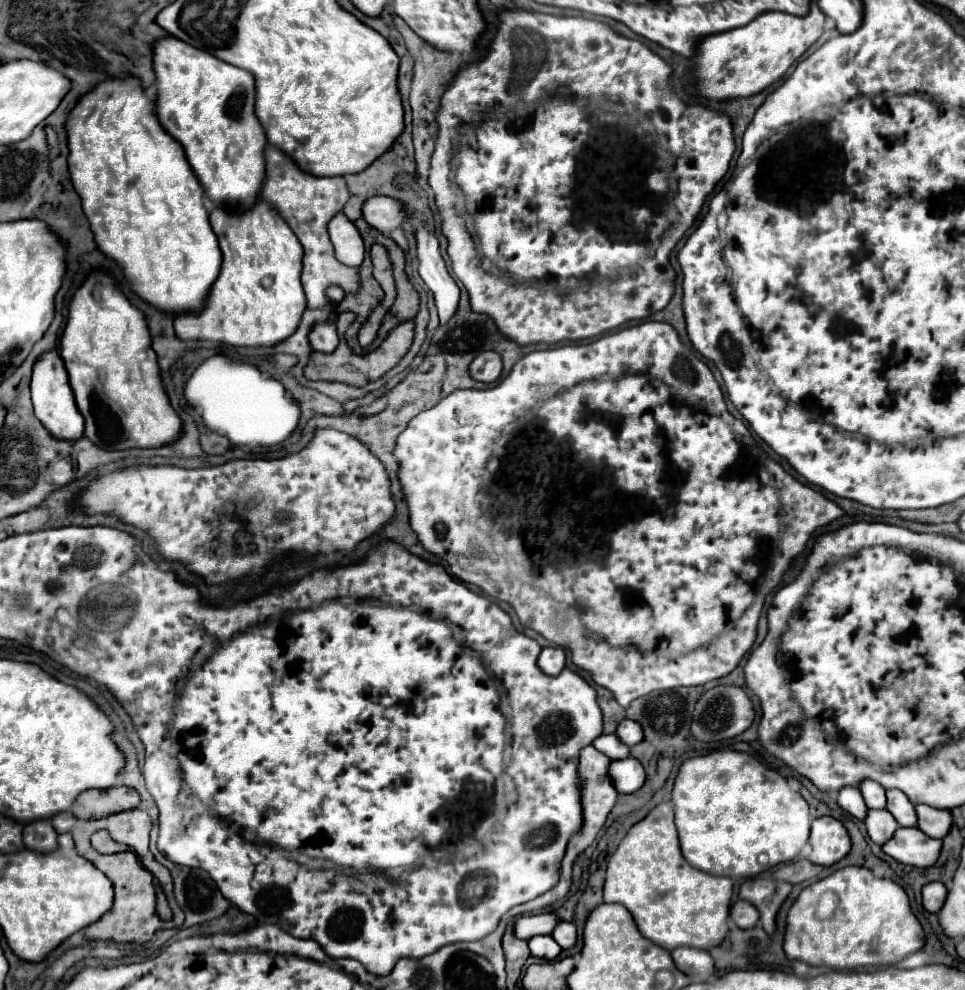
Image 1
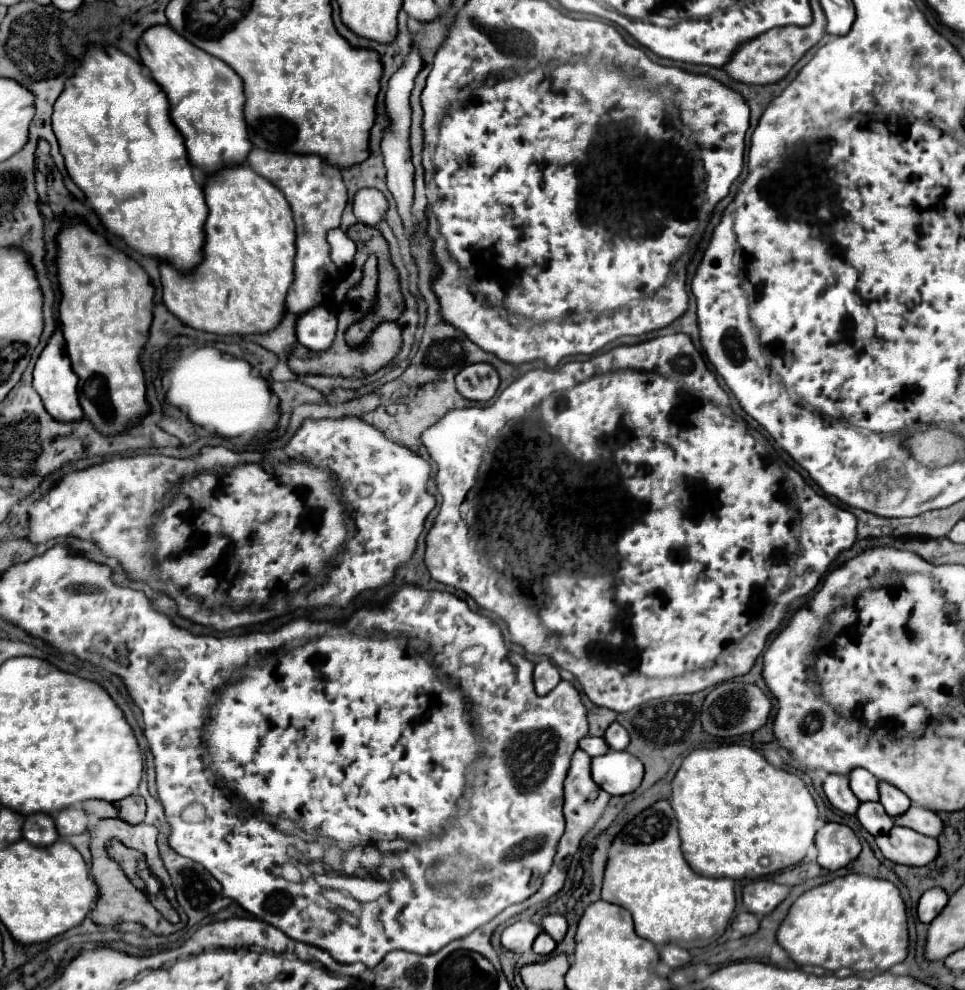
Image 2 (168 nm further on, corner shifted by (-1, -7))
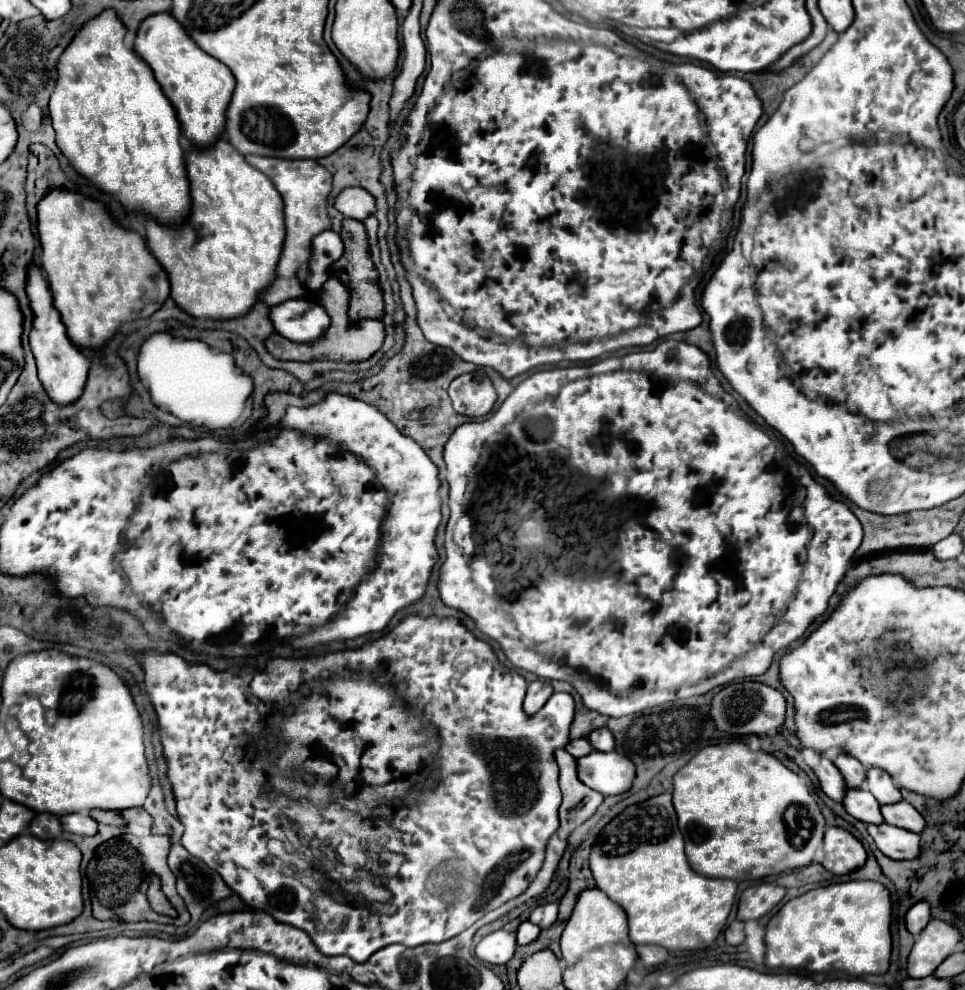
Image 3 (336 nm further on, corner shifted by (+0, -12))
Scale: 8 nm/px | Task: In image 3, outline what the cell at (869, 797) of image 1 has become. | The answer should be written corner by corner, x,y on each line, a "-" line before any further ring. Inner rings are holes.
840,753
834,759
834,765
840,769
846,785
850,785
850,787
862,787
864,779
866,779
866,769
862,767
862,763
858,759
850,757
848,753

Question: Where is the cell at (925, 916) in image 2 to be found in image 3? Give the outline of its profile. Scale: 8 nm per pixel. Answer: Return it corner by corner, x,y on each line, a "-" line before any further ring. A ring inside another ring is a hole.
920,901
916,903
914,907
908,909
906,913
906,929
912,933
912,935
918,935
930,921
930,905

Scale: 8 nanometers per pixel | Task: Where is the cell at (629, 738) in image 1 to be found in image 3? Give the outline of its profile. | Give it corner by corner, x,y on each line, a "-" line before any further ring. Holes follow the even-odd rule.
600,727
600,729
592,731
588,735
588,741
596,751
612,751
614,749
614,737
606,727

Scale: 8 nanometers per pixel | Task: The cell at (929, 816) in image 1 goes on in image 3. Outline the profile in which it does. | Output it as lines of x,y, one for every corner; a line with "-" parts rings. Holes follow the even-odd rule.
898,801
894,805
882,805
880,811
882,811
884,821
890,825
896,825
914,833
920,833
924,829
922,815
906,801

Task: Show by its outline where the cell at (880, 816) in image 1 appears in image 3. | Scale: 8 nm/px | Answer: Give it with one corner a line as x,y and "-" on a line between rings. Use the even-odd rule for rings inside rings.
846,789
842,805
846,811
864,823
882,823
882,813
876,797
868,789

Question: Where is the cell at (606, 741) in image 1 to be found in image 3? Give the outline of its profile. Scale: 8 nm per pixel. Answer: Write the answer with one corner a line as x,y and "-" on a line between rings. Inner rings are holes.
572,739
568,745
566,745
566,751
570,751
576,759
578,757
584,757
592,751
592,745
588,743
588,739

